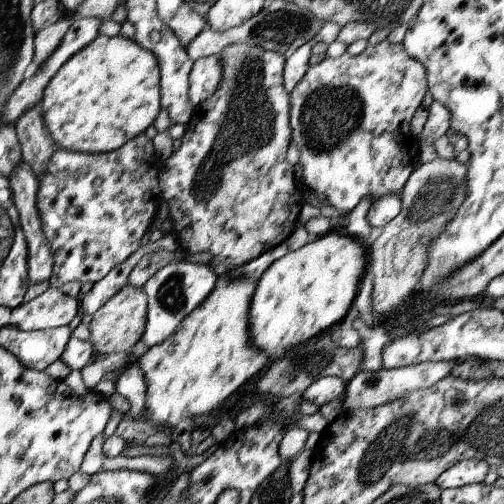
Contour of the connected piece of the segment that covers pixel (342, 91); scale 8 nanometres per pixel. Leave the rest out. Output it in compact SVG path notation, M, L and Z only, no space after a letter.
M388 39L375 46L369 44L366 50L360 52L358 56L344 52L338 58L328 56L315 65L308 64L305 75L296 84L291 94L291 141L300 149L299 163L303 170L302 183L306 189L314 194L324 194L328 204L345 212L351 211L360 200L366 197L370 197L374 202L374 200L378 200L382 196L390 196L390 194L401 196L406 180L412 171L418 167L420 143L419 139L412 135L411 120L416 110L421 106L426 92L428 92L428 85L424 65L408 56L402 43L390 43Z

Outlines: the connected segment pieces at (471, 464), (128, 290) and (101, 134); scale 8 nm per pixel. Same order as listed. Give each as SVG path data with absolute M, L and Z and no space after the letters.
M464 459L458 461L454 466L444 471L436 480L434 484L442 490L447 488L458 488L469 484L482 483L486 474L493 467L484 460Z
M128 282L100 310L89 316L86 321L96 355L118 354L132 349L134 344L143 338L144 330L147 328L149 305L150 299L143 288L132 286Z
M98 35L62 65L42 98L43 120L58 149L111 153L154 126L162 108L159 60L134 38Z

